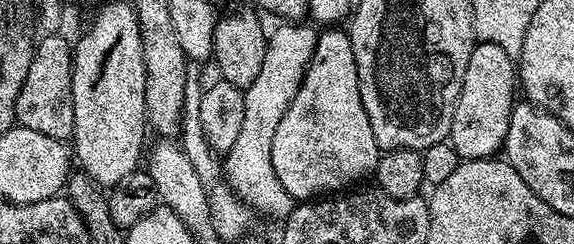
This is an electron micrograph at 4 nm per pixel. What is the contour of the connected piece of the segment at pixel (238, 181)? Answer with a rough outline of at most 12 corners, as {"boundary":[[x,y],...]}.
{"boundary":[[281,23],[243,92],[243,128],[223,157],[250,210],[295,204],[271,139],[313,58],[318,30]]}

